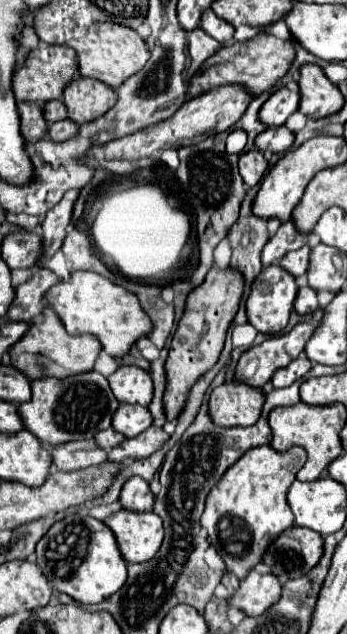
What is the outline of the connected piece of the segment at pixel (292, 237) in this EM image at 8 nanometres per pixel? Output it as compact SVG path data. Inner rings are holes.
M292 220L284 222L278 232L266 242L264 250L262 250L262 266L270 266L276 264L284 254L288 254L290 250L298 250L304 244L308 244L308 236L302 236L296 232Z

